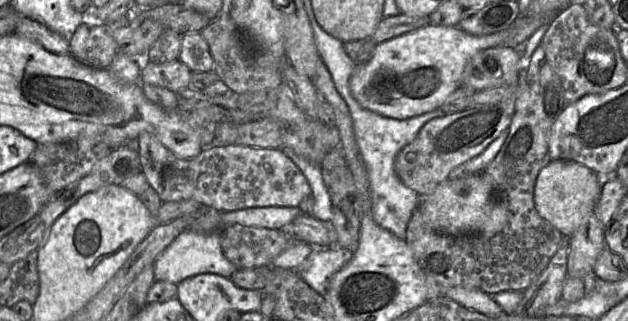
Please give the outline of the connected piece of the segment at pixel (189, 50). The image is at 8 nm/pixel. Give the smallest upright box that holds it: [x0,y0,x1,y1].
[178,32,214,72]

